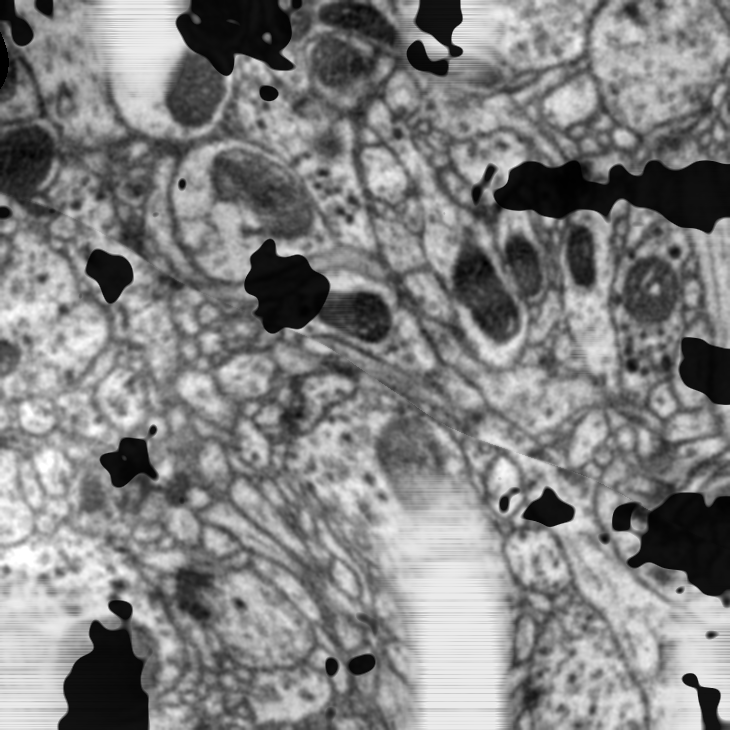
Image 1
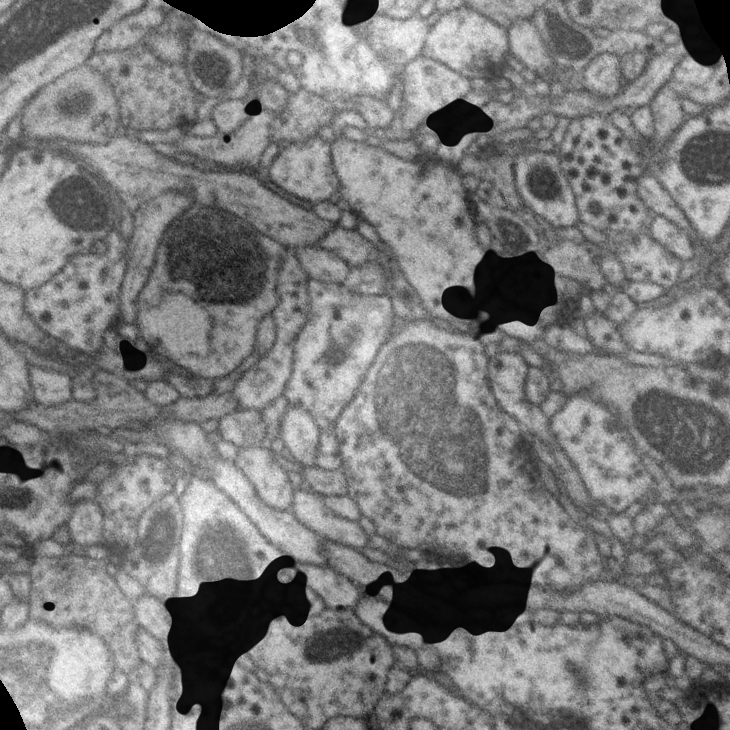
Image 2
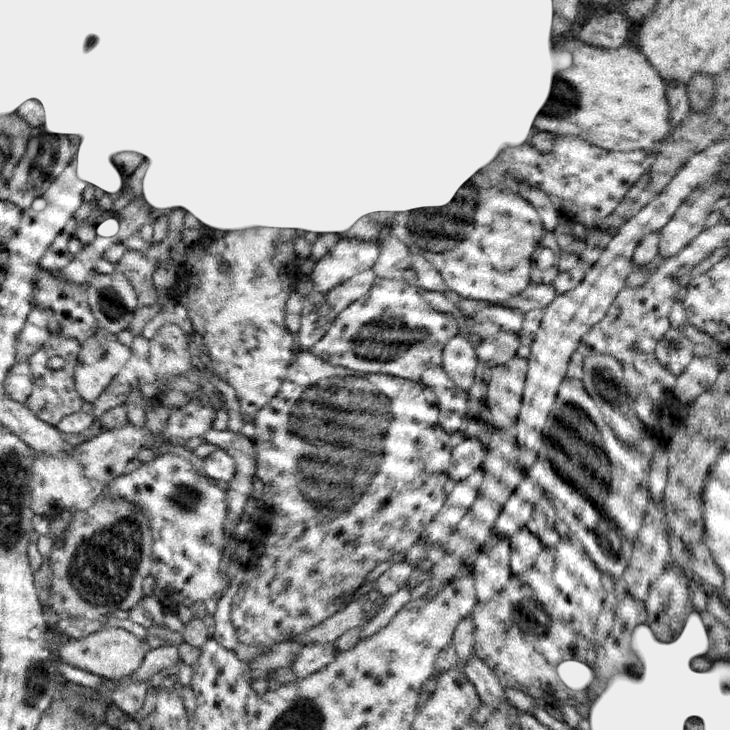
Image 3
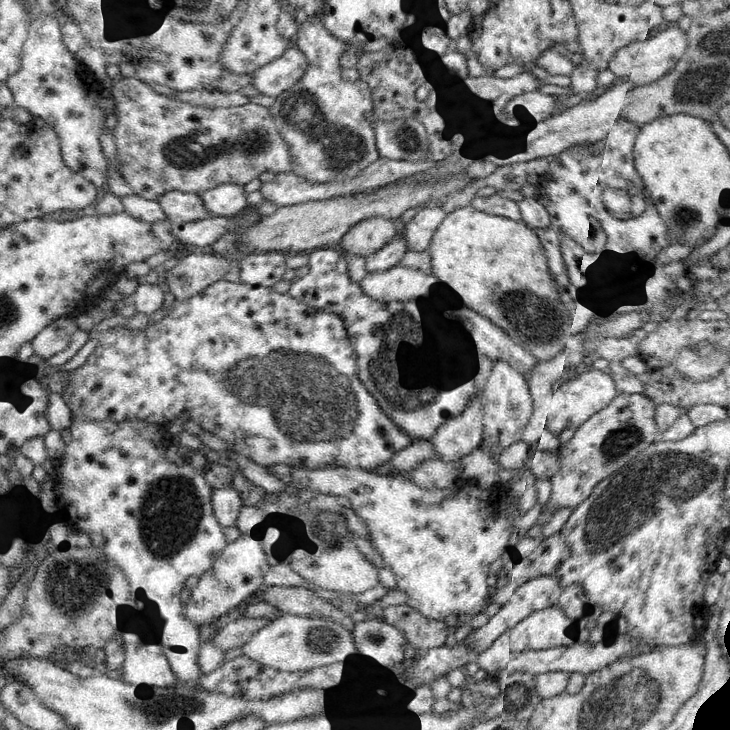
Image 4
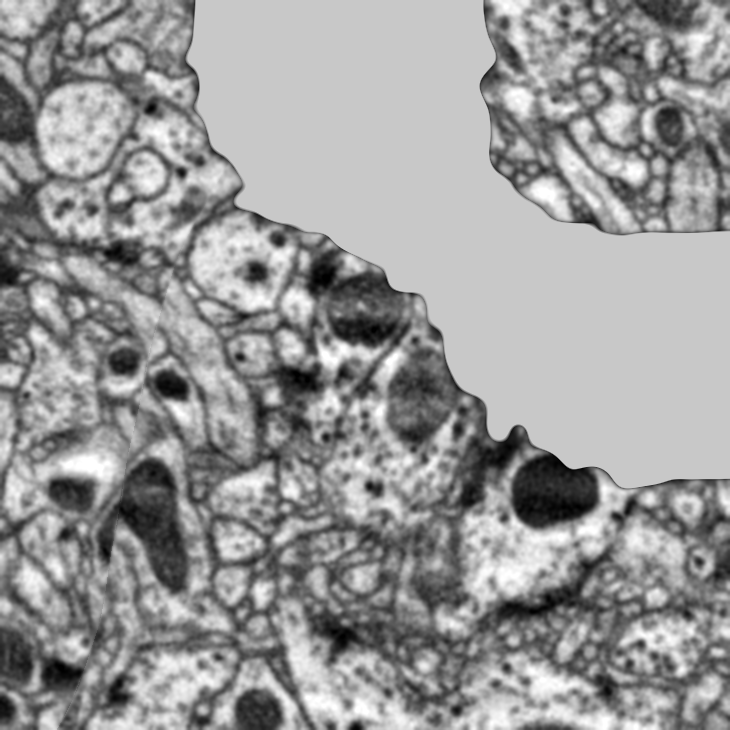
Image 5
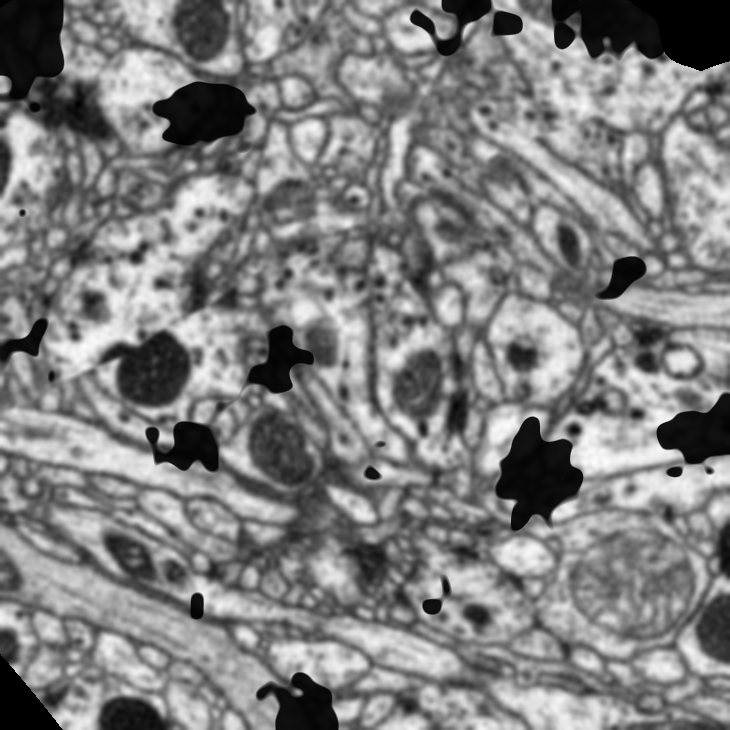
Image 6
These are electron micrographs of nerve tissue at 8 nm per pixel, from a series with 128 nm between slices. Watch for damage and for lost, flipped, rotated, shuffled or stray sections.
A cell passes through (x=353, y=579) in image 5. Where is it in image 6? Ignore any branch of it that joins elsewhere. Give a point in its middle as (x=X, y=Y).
(x=125, y=345)

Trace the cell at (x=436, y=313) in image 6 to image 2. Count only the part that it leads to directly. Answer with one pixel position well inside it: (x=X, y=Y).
(x=246, y=429)

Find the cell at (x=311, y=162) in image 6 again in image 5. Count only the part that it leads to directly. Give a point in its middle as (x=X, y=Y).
(x=237, y=544)

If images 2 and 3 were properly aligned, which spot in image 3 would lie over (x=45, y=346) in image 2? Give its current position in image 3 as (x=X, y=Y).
(x=639, y=198)

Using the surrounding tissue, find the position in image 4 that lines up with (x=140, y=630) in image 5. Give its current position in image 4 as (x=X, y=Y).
(x=141, y=104)

